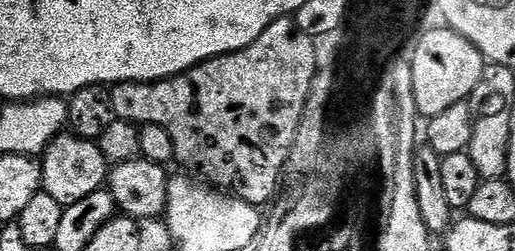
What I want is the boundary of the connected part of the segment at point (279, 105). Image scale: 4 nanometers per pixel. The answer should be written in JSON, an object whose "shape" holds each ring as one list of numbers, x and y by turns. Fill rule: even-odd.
{"shape":[[291,17,276,18,274,24,270,24,270,28,266,28,266,32,262,32,262,36,258,36,258,40,254,40,254,44,250,44,238,52,230,52,217,58,207,58,204,62,199,62,194,68,190,68,185,74,176,74,173,78,164,78,161,82,115,83,110,90,112,112,121,122,160,126,170,136,173,150,176,153,175,161,177,163,181,162,188,169,185,171,189,175,203,180,213,188,219,188,221,191,246,200,251,206,260,208,263,207,263,202,268,204,273,201,274,197,272,196,275,192,277,195,280,172,284,162,286,162,287,154,291,150,291,145,294,144,295,133,298,132,299,121,302,120,302,112,306,105,307,96,310,94,310,84,313,83,315,72,313,38,306,36,306,32,302,32,302,28,298,28,298,24]]}

